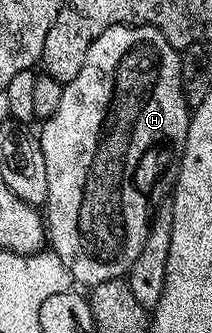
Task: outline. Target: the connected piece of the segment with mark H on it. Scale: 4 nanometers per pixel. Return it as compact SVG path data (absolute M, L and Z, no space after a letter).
M117 24L113 28L103 30L95 42L91 42L91 50L87 50L87 58L83 58L83 66L79 66L79 74L71 83L64 85L59 106L40 125L39 139L43 150L43 162L47 165L47 244L54 254L61 259L63 266L73 275L78 285L92 286L108 280L120 280L128 277L135 258L139 258L139 250L147 242L149 225L153 223L153 213L158 204L166 199L167 192L161 189L161 175L170 168L175 160L175 153L185 149L185 139L189 129L191 105L185 101L181 85L181 52L167 42L163 33L149 24Z

